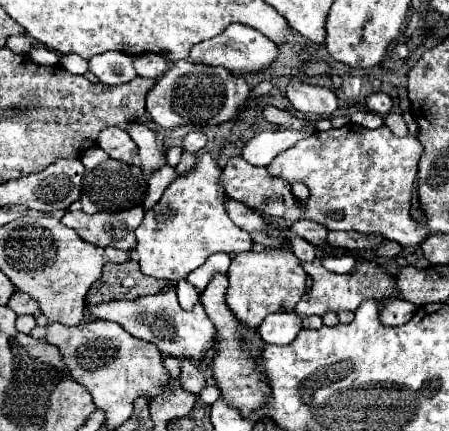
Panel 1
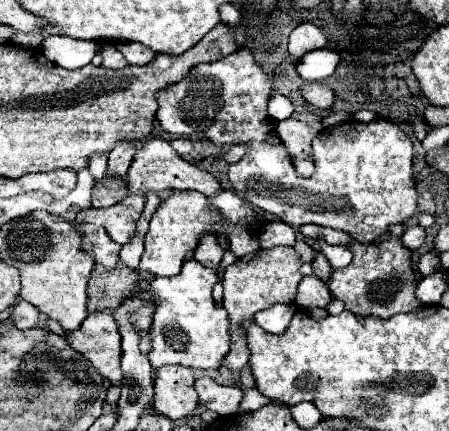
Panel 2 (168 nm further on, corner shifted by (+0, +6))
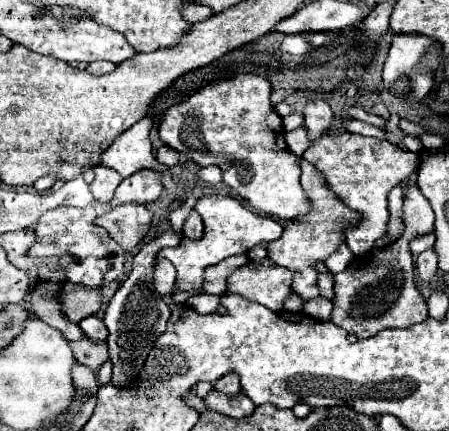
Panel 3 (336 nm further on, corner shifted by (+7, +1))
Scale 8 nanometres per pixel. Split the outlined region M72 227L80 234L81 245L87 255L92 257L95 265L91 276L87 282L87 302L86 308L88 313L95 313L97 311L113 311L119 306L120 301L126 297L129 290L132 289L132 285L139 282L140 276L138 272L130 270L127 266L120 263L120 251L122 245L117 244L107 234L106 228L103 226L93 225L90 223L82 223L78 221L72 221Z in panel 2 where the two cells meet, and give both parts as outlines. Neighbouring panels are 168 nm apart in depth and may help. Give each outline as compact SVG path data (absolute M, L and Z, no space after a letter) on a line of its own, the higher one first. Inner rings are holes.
M76 220L72 221L72 227L80 234L80 248L92 257L95 265L100 265L108 270L118 267L122 245L110 238L106 228Z
M123 263L118 264L114 270L94 266L86 288L87 312L115 310L132 289L132 285L139 282L139 277L138 272L130 270Z

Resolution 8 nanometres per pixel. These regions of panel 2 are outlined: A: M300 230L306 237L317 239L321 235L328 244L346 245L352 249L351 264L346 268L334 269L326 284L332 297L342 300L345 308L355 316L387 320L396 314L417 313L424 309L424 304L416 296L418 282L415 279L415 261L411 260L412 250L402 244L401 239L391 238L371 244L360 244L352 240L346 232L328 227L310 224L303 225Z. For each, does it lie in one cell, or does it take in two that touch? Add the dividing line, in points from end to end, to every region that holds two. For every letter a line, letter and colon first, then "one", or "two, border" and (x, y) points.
A: one

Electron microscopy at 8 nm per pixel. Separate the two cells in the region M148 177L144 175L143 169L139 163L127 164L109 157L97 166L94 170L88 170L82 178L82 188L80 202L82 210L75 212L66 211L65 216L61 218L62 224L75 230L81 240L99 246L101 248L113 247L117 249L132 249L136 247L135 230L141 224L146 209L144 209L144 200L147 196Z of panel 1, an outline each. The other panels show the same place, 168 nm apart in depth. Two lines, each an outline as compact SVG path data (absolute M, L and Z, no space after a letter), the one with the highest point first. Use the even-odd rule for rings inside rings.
M109 157L94 170L84 173L80 194L82 211L90 215L98 212L122 212L143 206L147 189L148 177L144 175L139 163L127 164Z
M135 206L122 212L87 214L82 210L66 211L62 224L75 230L81 240L101 248L132 249L136 247L135 230L146 209Z

